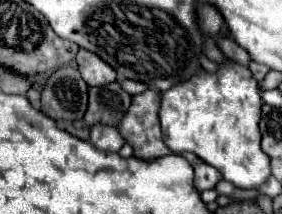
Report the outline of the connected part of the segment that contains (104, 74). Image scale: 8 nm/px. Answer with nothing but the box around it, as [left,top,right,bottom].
[77,49,117,87]

